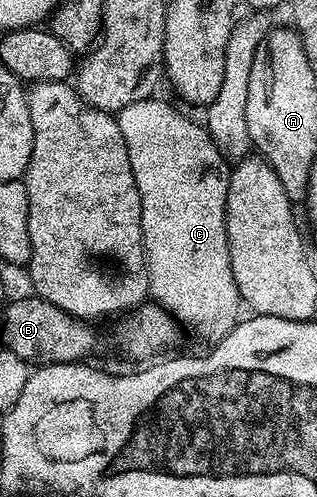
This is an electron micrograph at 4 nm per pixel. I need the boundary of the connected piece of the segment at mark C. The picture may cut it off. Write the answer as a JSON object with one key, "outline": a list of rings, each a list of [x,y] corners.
{"outline":[[[156,99],[139,100],[118,113],[142,202],[150,296],[183,327],[185,324],[202,339],[215,342],[235,328],[242,316],[226,234],[230,164],[203,123],[195,124],[166,101]]]}

